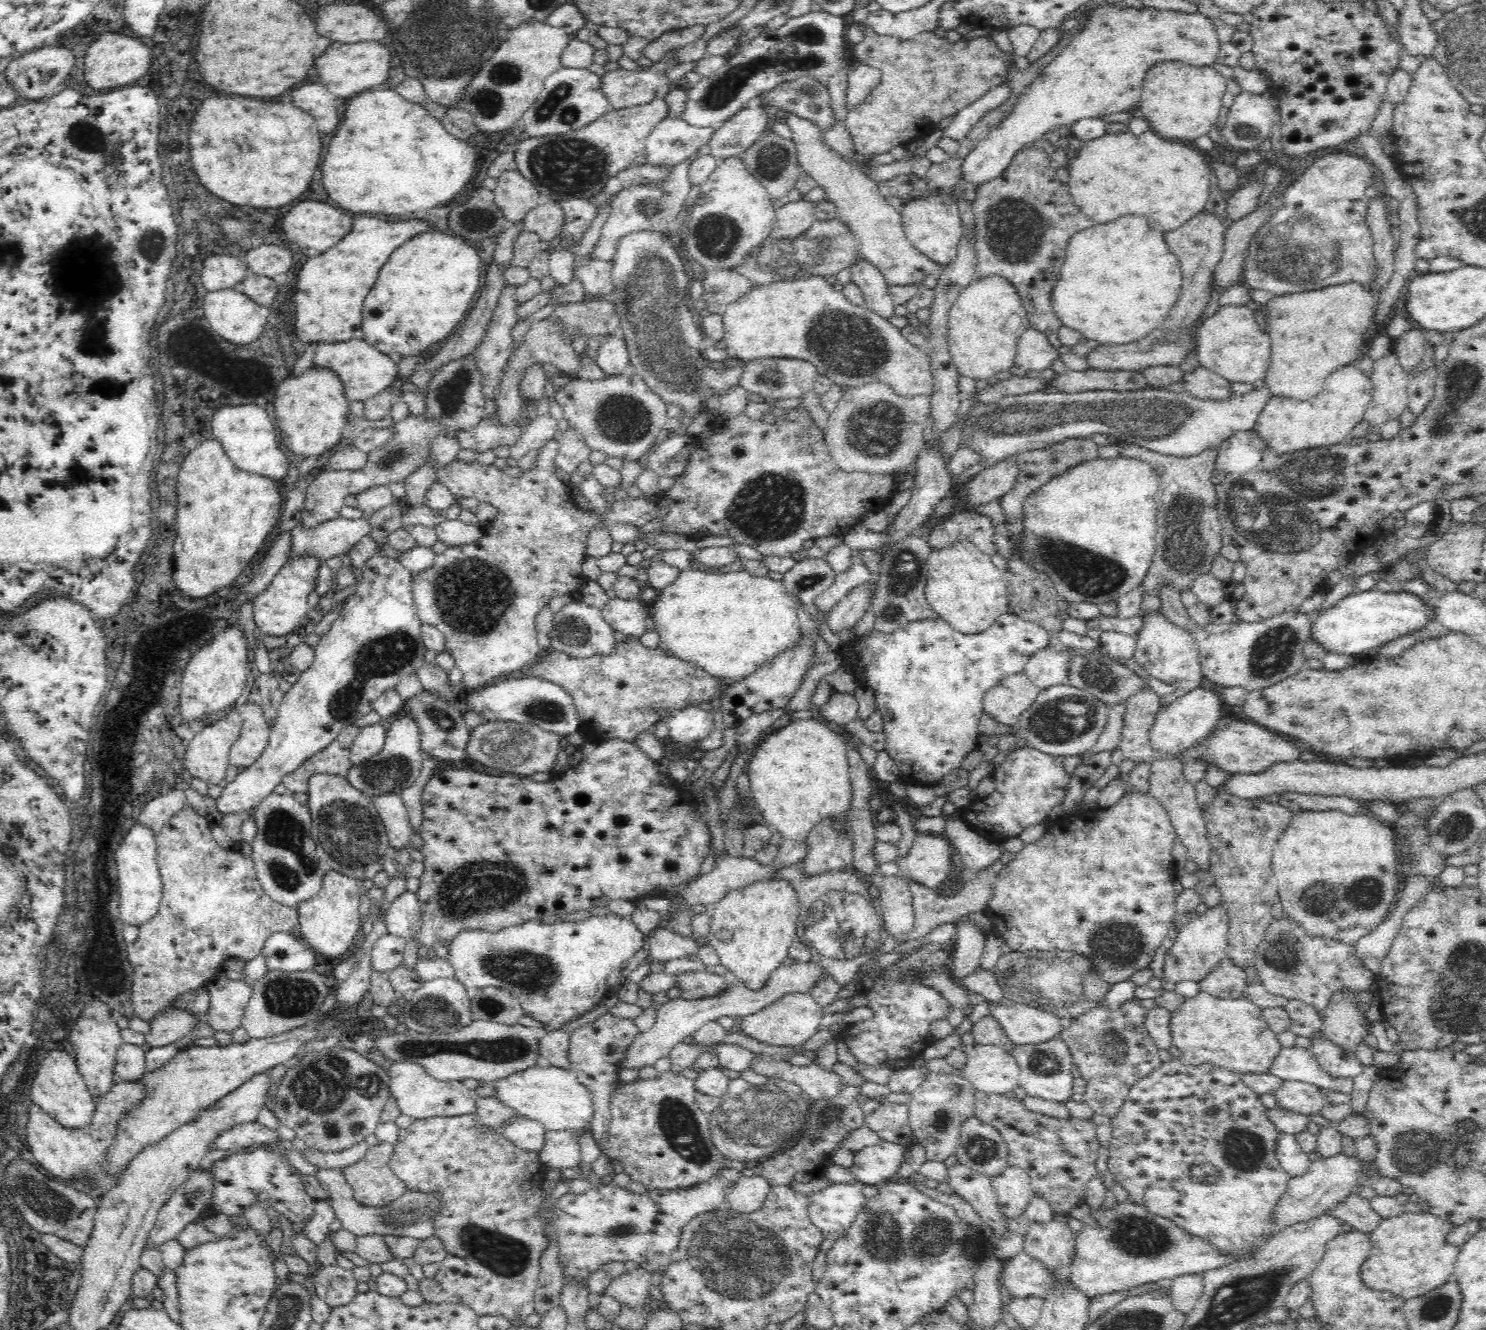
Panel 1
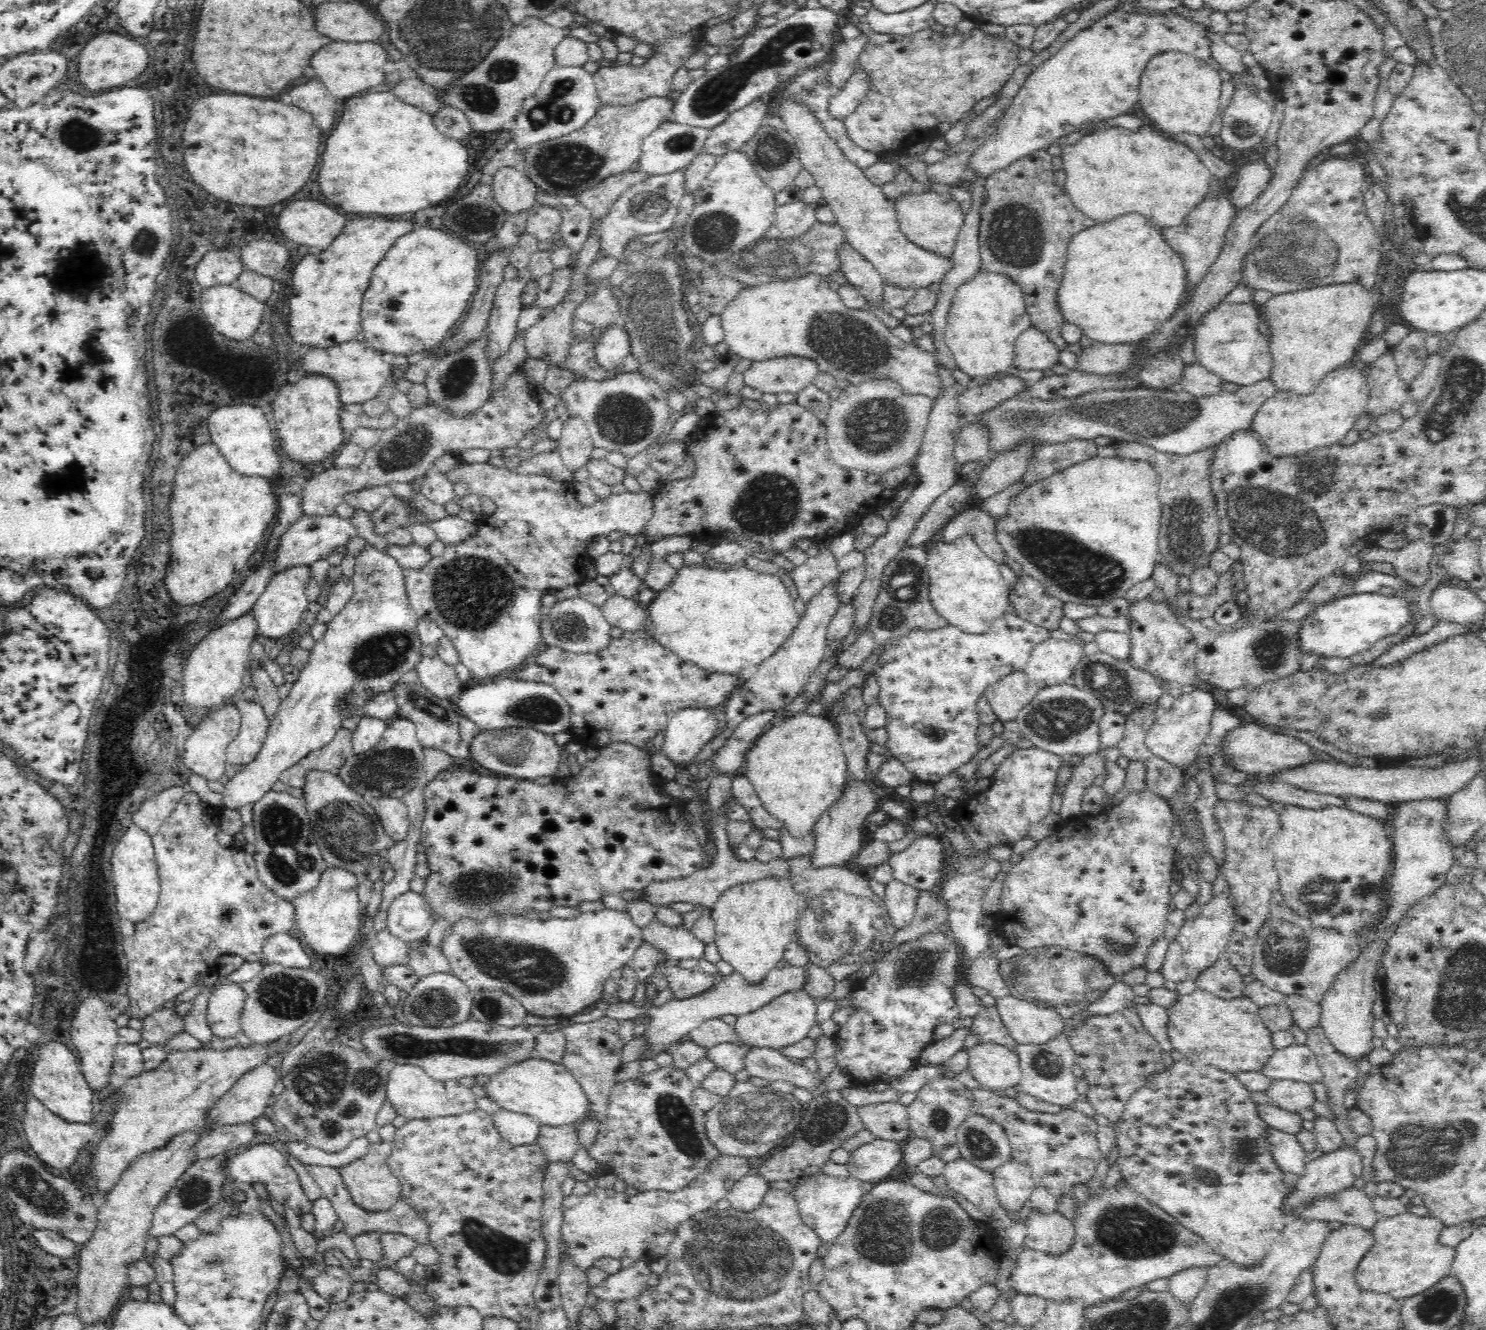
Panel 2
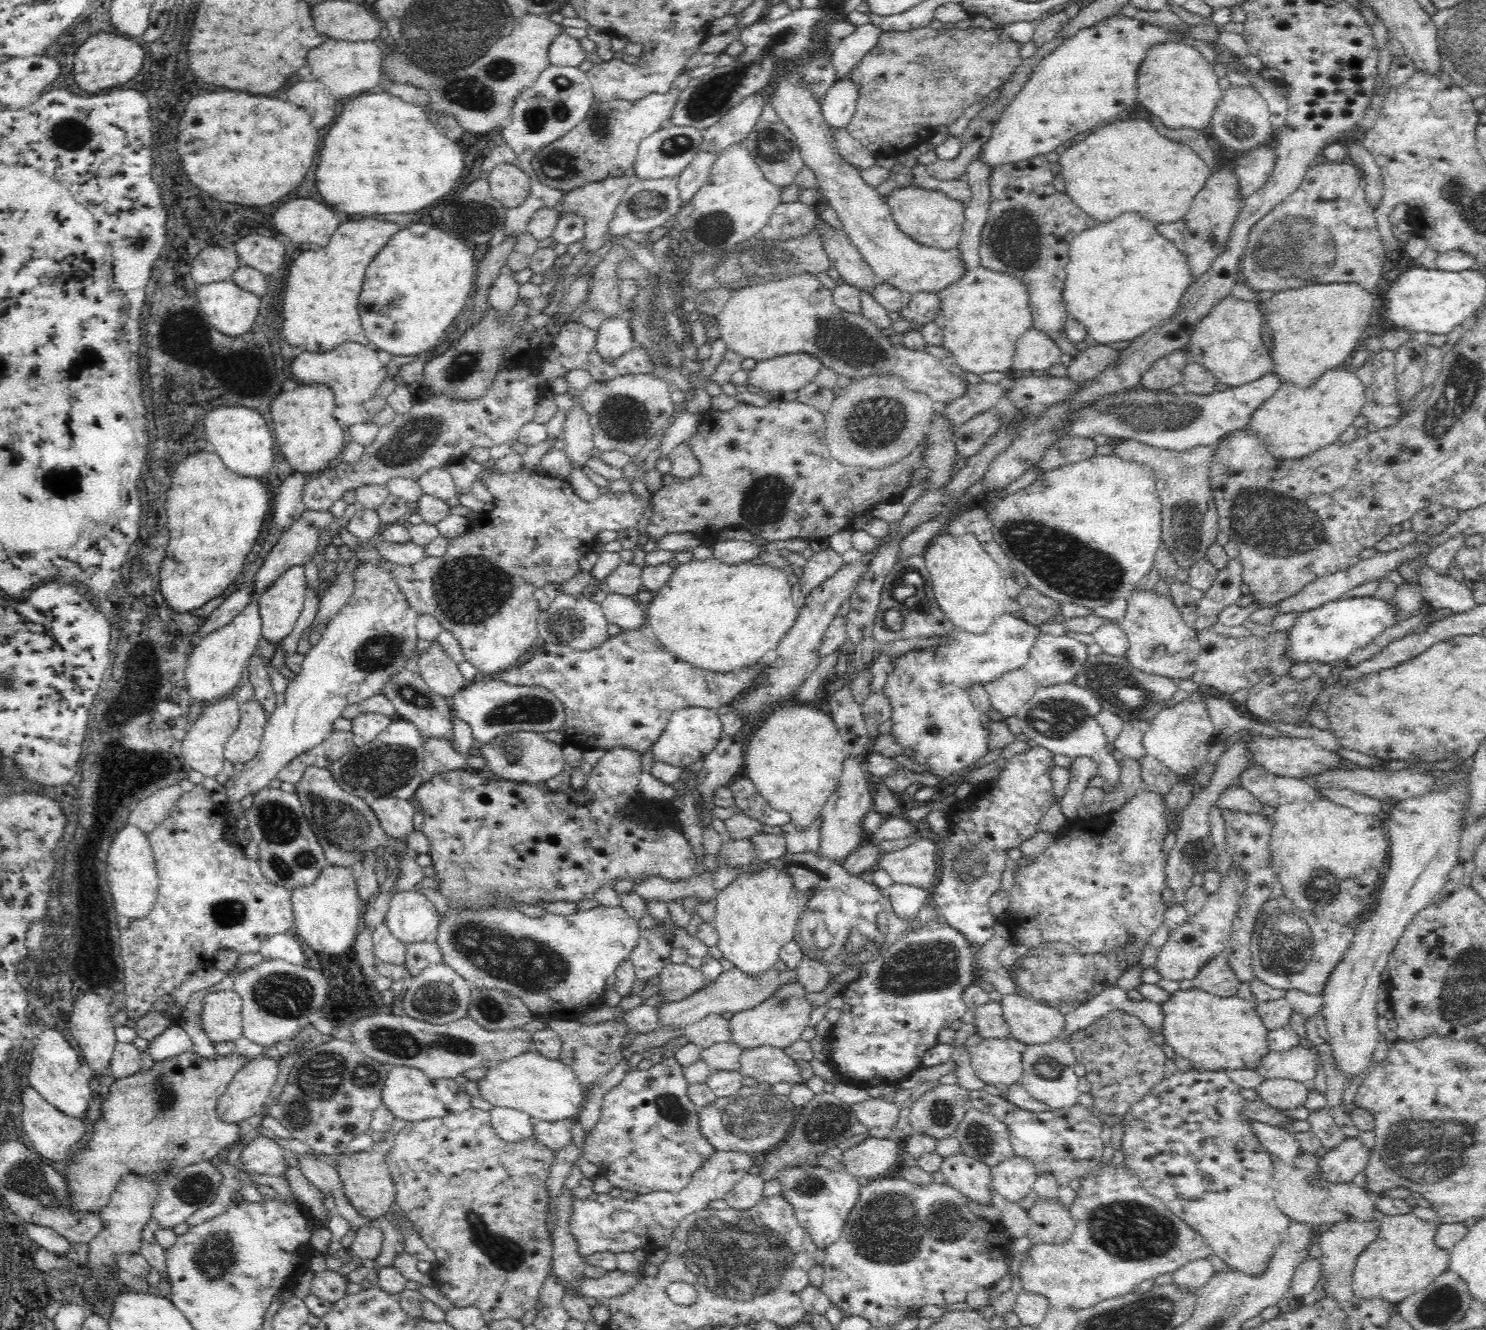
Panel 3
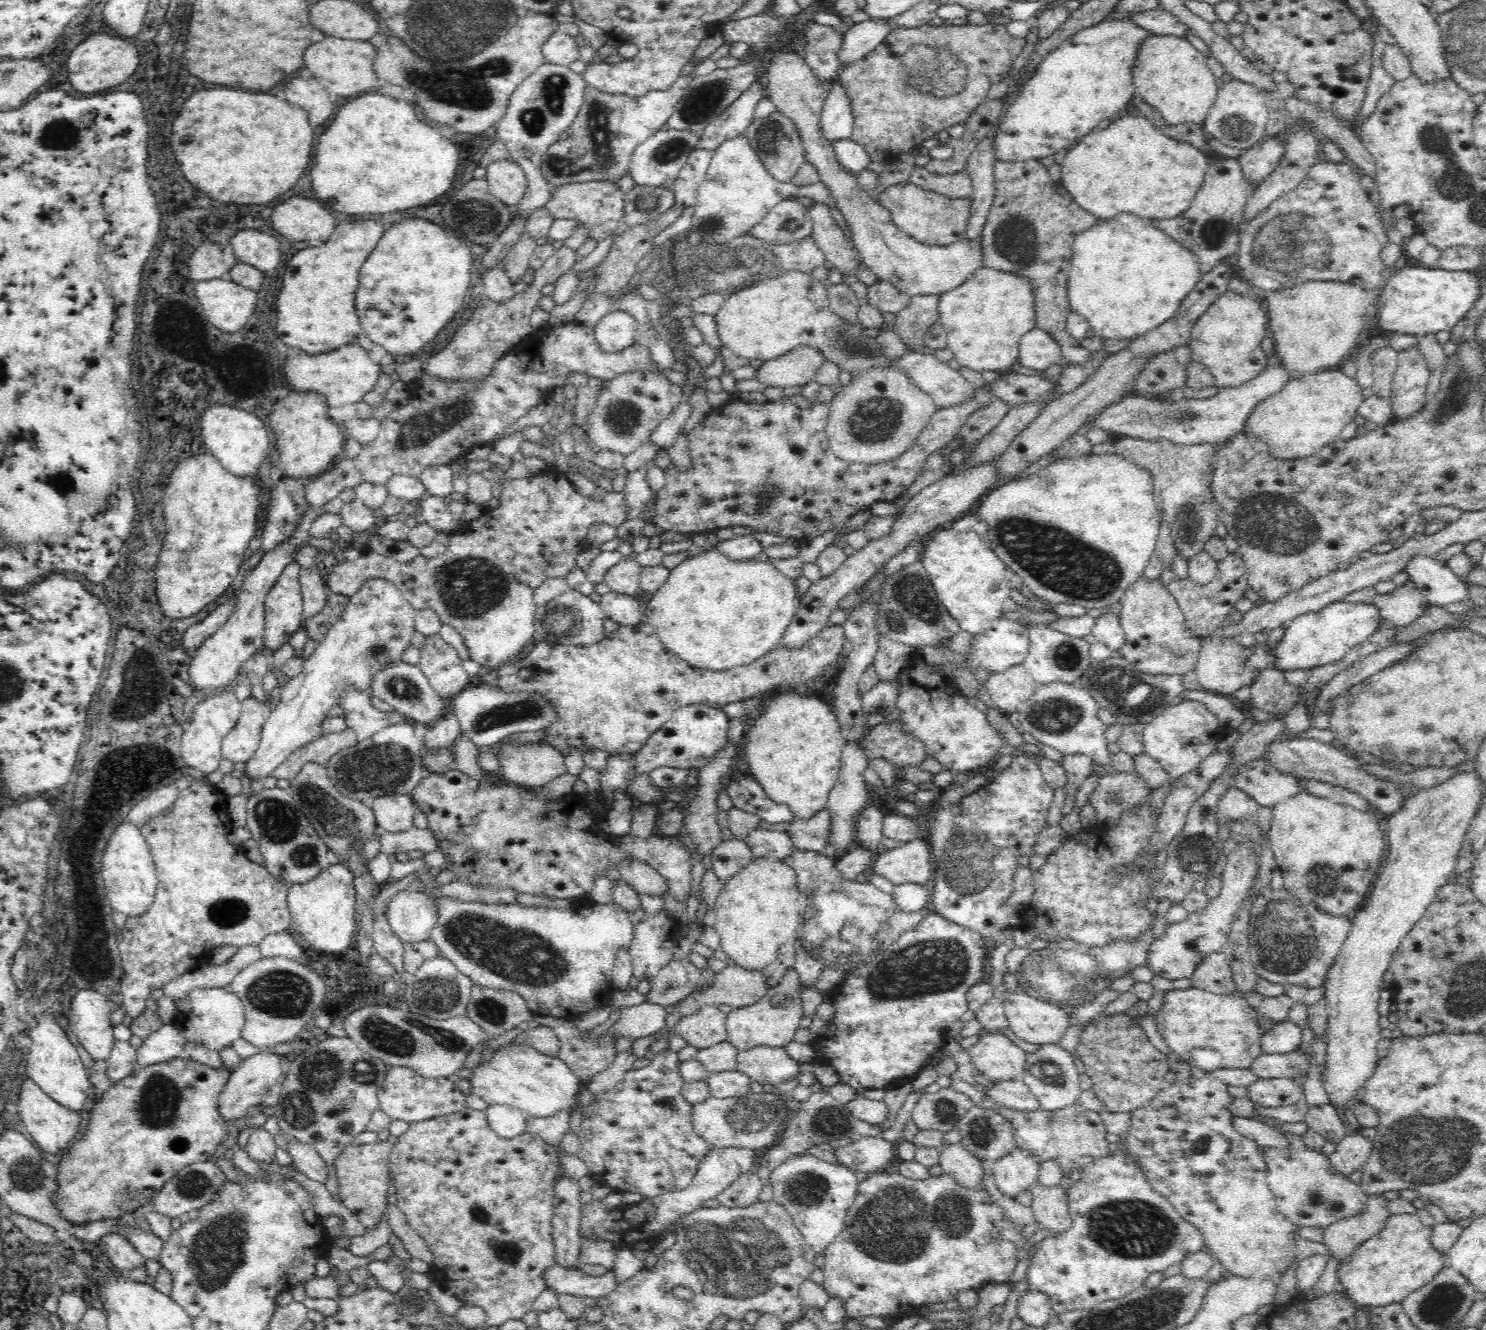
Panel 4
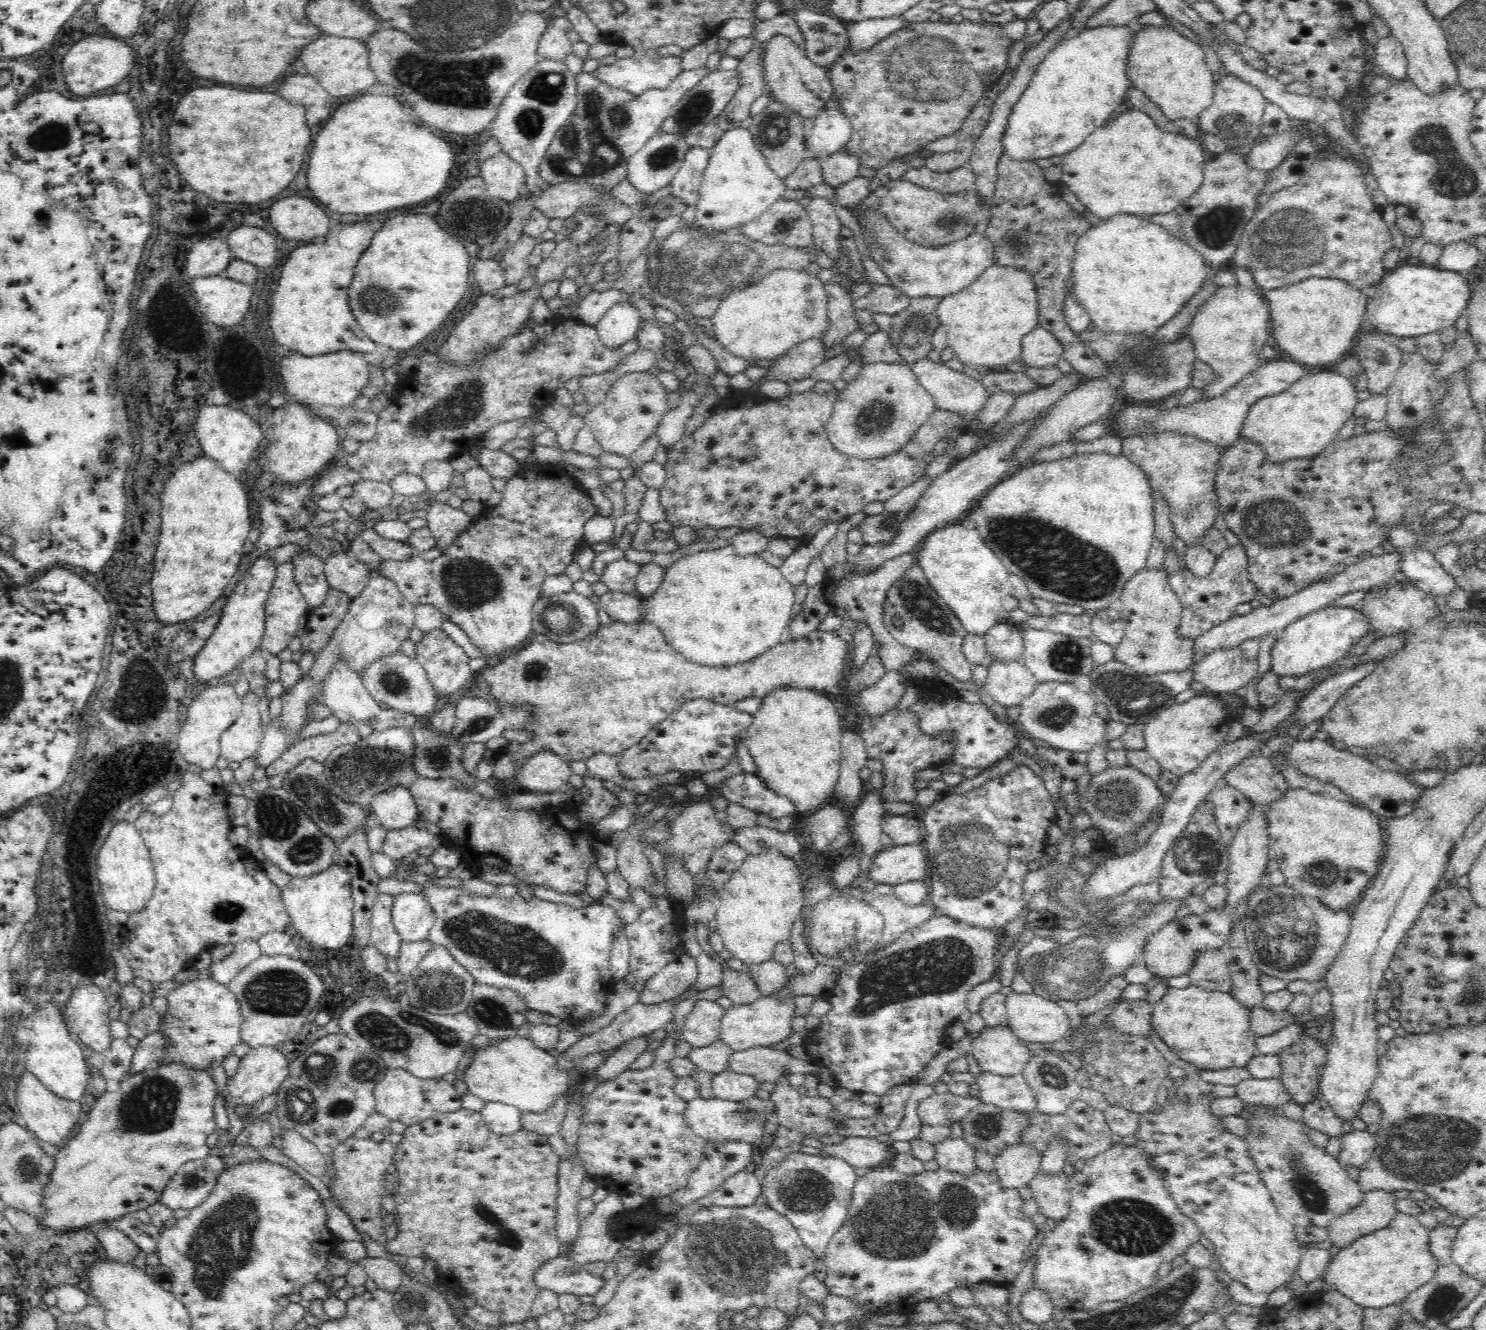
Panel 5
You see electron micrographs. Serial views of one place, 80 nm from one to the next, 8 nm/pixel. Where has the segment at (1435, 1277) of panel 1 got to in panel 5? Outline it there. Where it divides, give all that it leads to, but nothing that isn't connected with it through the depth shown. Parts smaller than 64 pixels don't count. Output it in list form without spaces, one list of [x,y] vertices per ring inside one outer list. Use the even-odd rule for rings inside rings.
[[[1397,1212],[1386,1228],[1354,1241],[1332,1258],[1321,1279],[1325,1278],[1329,1288],[1365,1309],[1401,1304],[1410,1292],[1430,1282],[1439,1265],[1429,1248],[1428,1228],[1420,1225],[1416,1217],[1403,1212]]]

